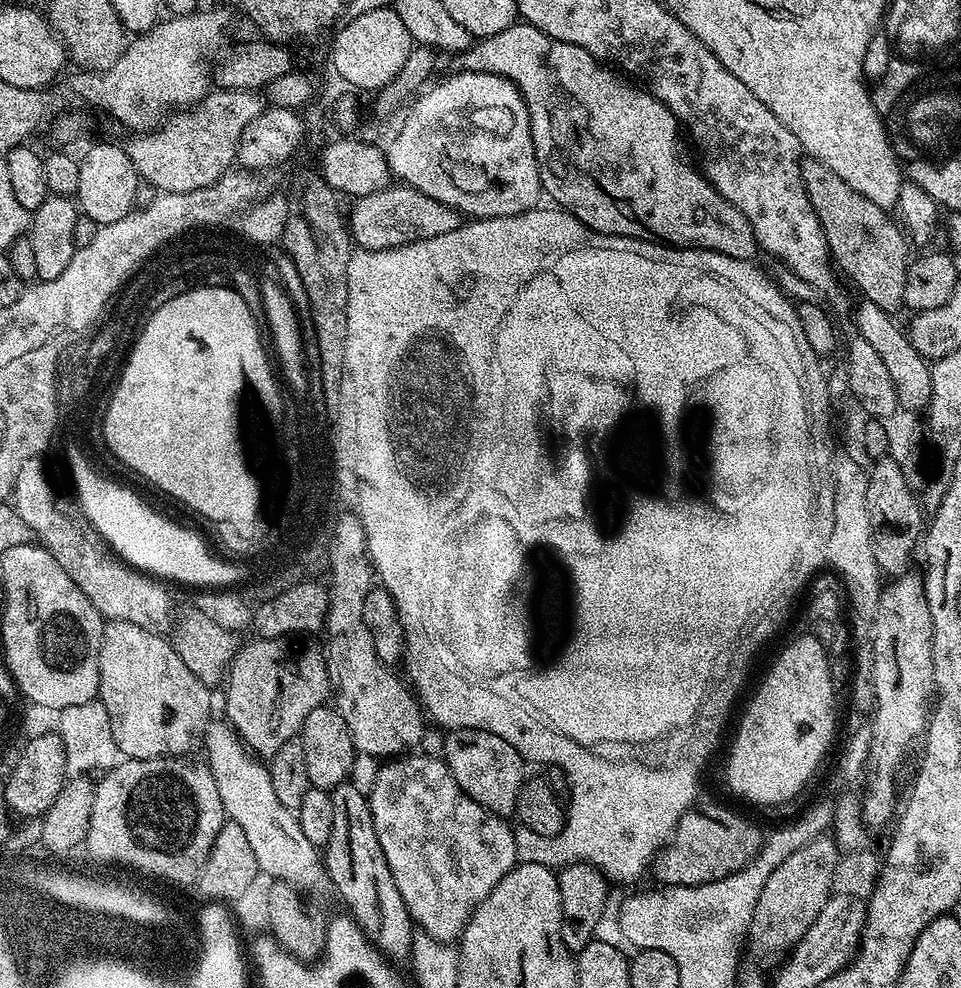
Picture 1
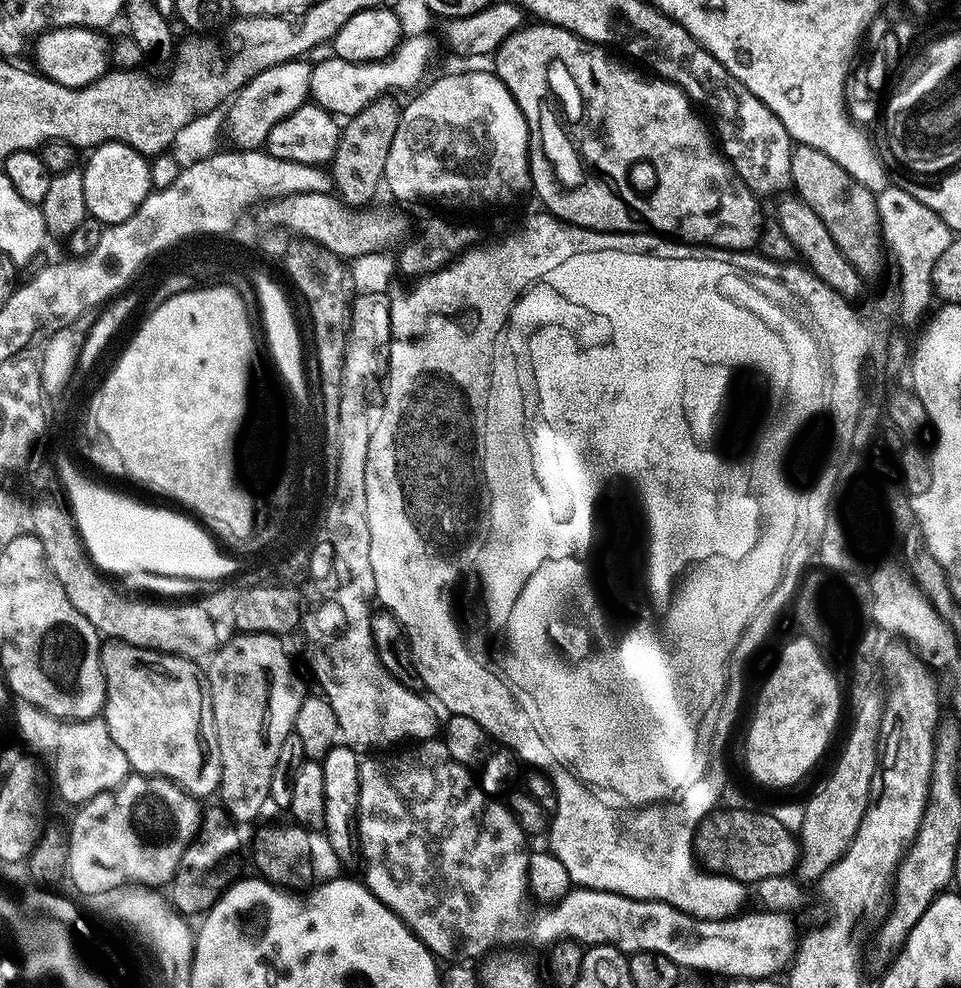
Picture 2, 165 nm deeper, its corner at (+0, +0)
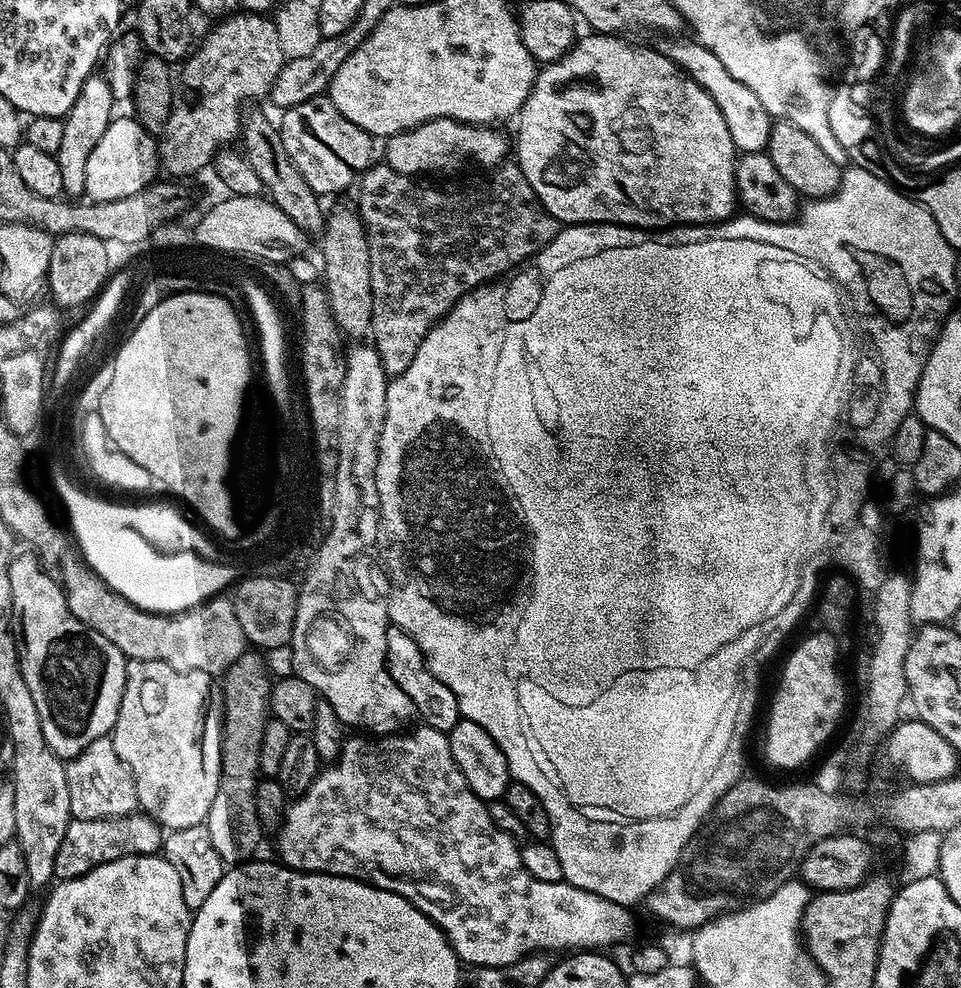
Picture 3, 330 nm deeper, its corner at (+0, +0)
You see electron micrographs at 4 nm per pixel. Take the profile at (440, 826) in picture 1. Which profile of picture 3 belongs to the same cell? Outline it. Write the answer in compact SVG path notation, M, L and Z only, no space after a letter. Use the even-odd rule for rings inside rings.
M427 726L413 727L403 734L380 734L373 738L368 734L352 734L344 741L340 749L340 757L321 771L310 787L295 797L296 800L287 805L286 811L278 825L280 831L280 856L287 867L298 872L323 872L325 876L346 876L350 880L362 880L387 892L406 898L426 918L433 920L444 932L448 945L456 951L465 965L477 968L507 969L508 964L516 964L523 956L531 952L564 952L569 950L608 950L611 944L624 944L636 932L636 920L632 917L631 907L610 902L607 895L599 896L596 890L587 892L575 884L558 880L539 880L526 870L520 857L517 841L511 840L494 822L488 813L488 804L470 790L462 770L454 762L454 754L450 754L450 742L445 733Z

